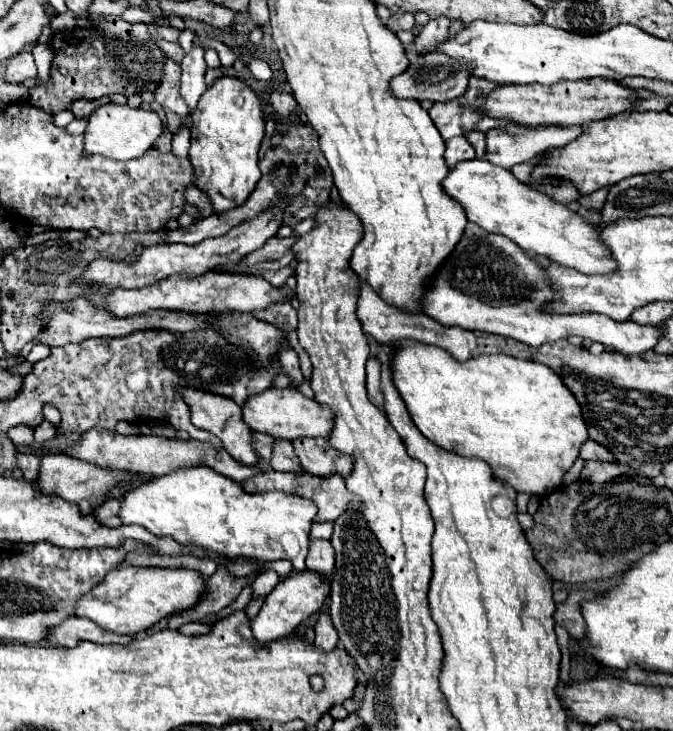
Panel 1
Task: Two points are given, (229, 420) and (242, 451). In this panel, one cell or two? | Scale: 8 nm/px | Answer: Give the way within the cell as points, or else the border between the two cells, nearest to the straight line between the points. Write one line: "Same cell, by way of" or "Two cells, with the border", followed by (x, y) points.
Same cell, by way of (234, 436)

